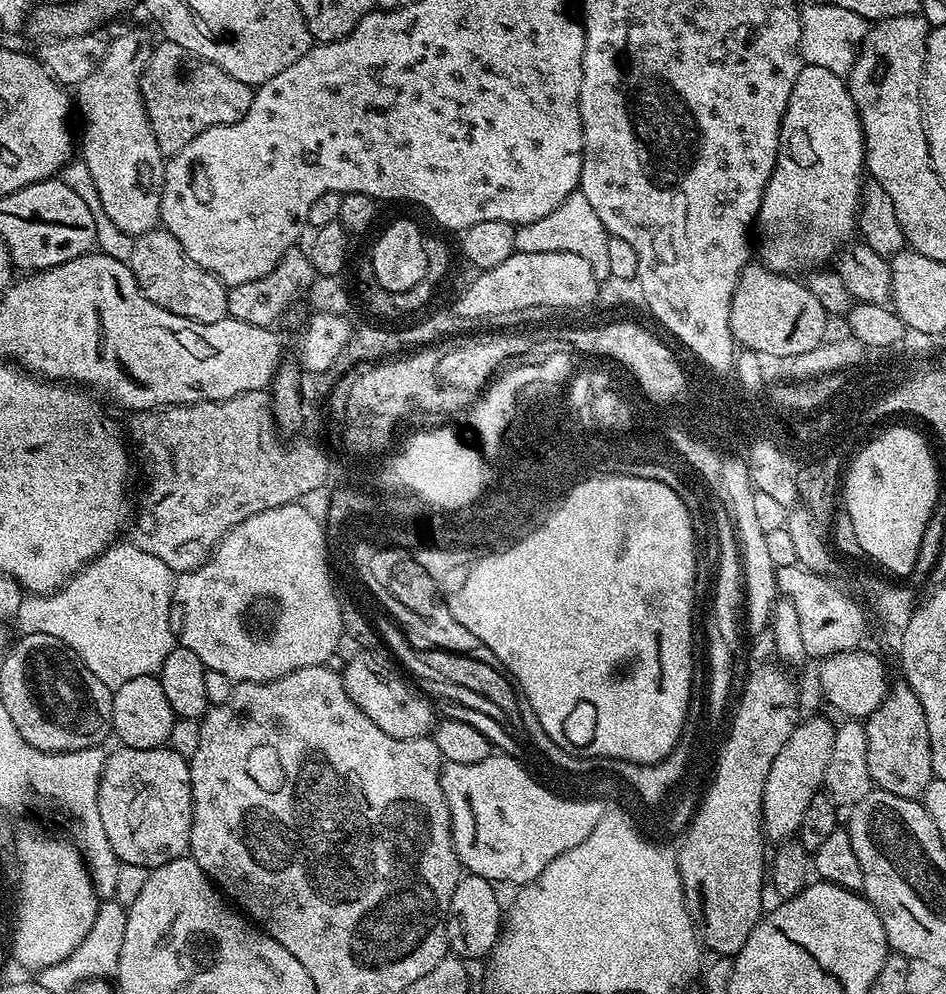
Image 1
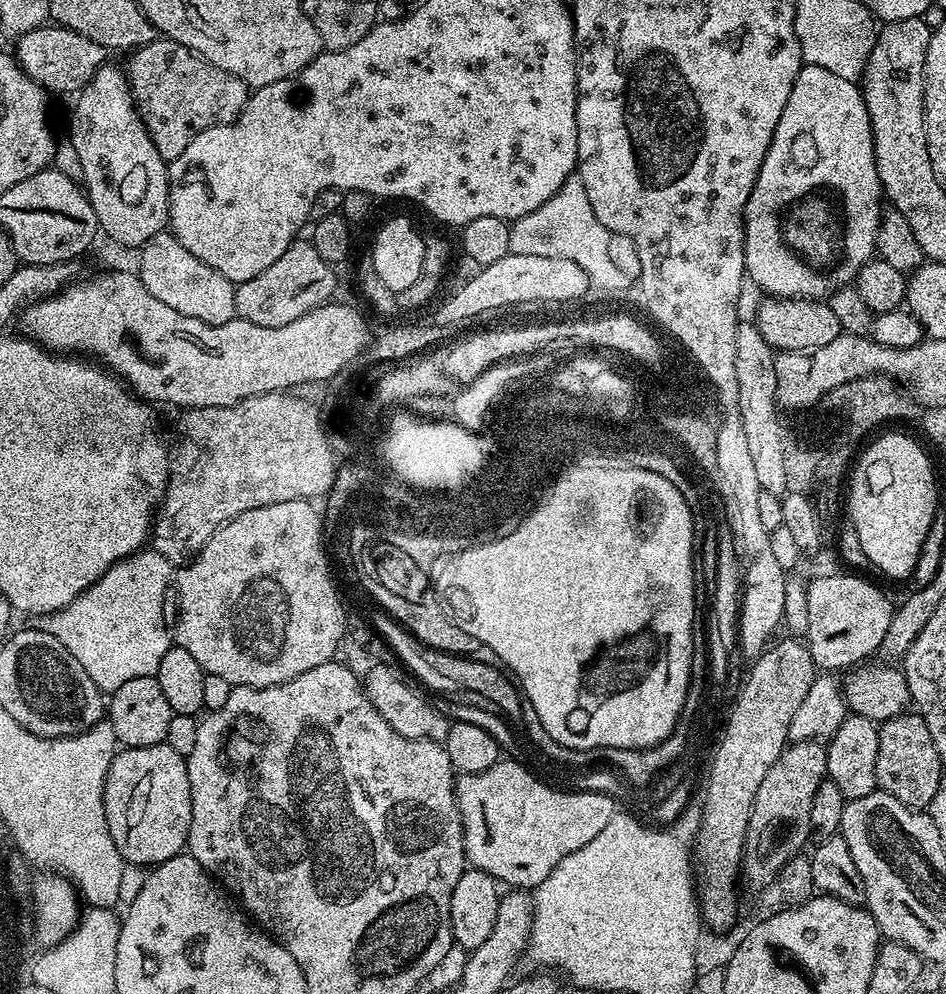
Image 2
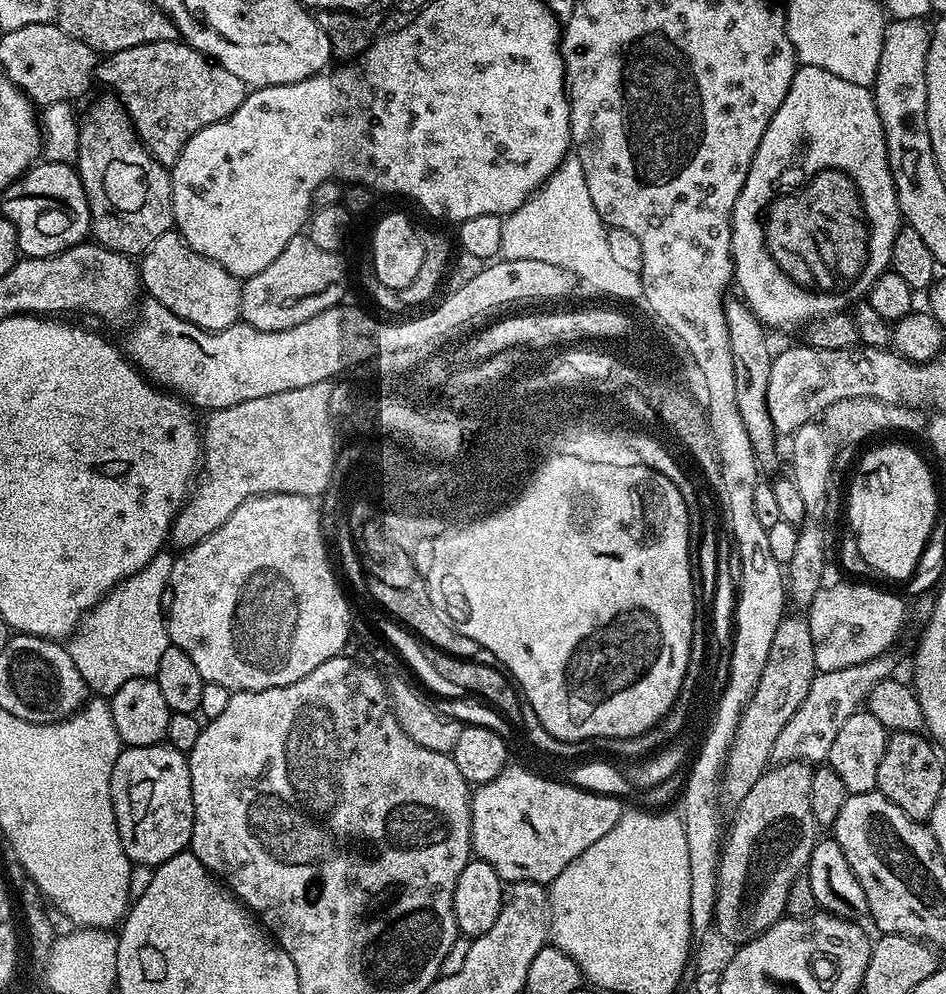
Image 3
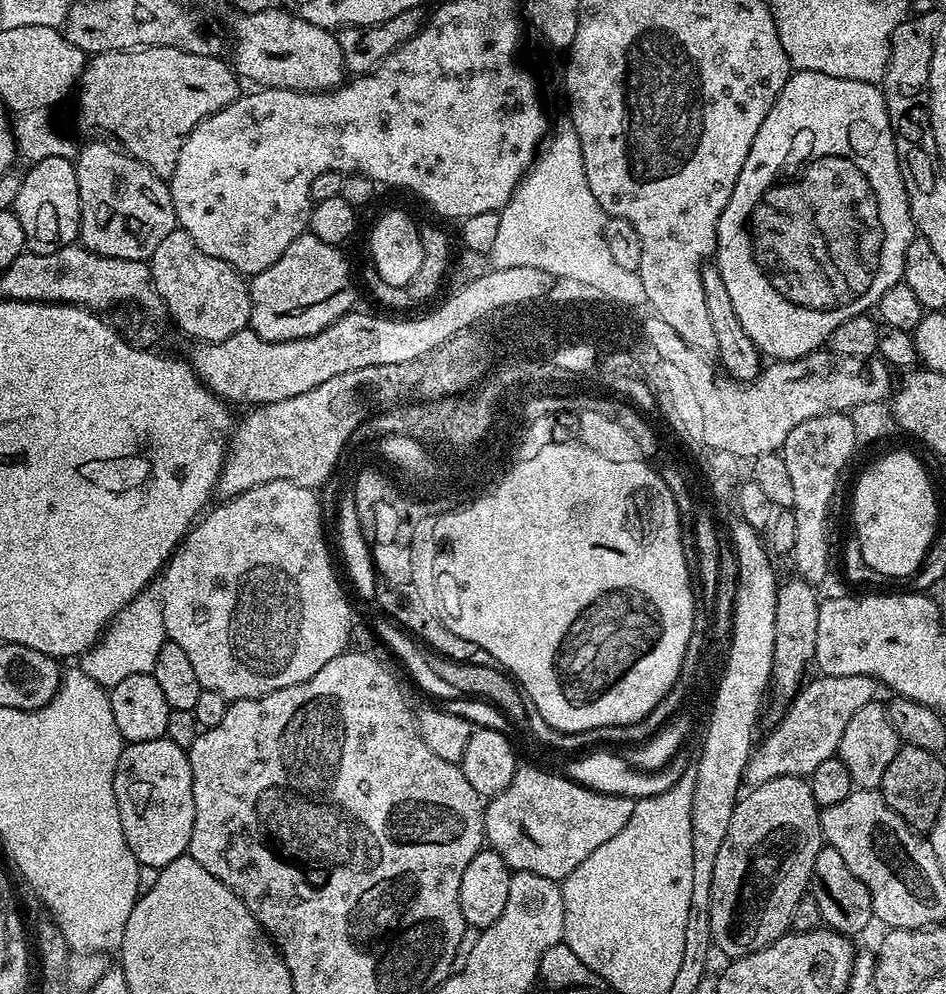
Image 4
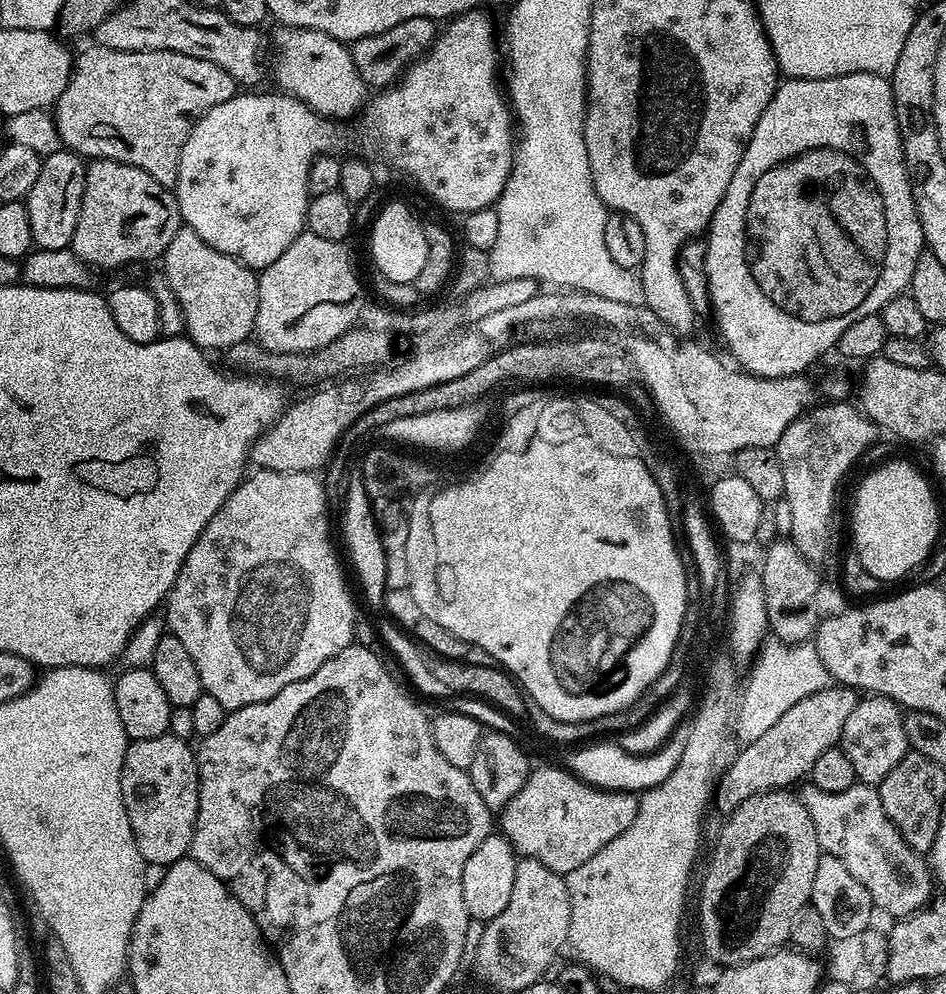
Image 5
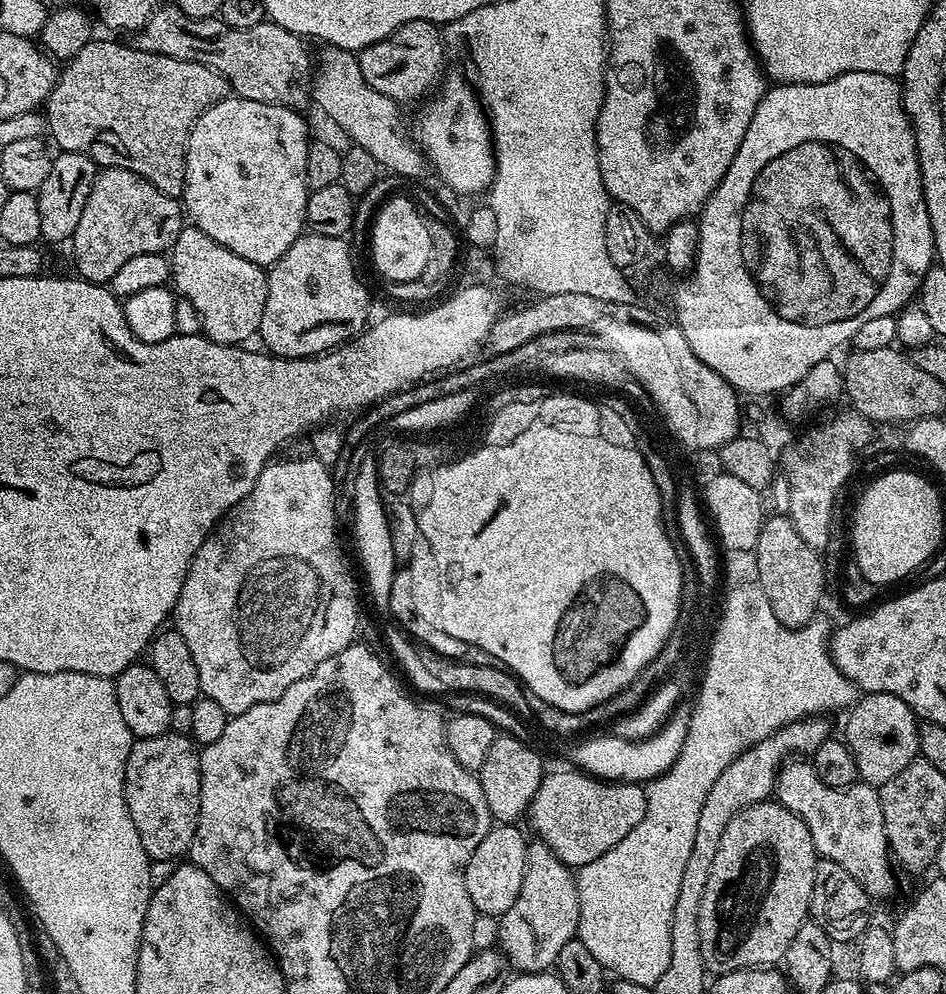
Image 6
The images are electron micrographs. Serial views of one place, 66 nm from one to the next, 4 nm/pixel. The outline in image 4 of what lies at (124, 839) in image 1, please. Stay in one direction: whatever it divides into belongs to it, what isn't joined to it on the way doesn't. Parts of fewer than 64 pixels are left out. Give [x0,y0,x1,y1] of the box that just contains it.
[114,738,194,869]

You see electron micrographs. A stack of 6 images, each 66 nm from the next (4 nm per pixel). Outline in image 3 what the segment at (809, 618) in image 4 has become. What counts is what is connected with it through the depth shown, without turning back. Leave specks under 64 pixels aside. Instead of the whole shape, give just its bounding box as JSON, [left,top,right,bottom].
[722,615,817,802]

